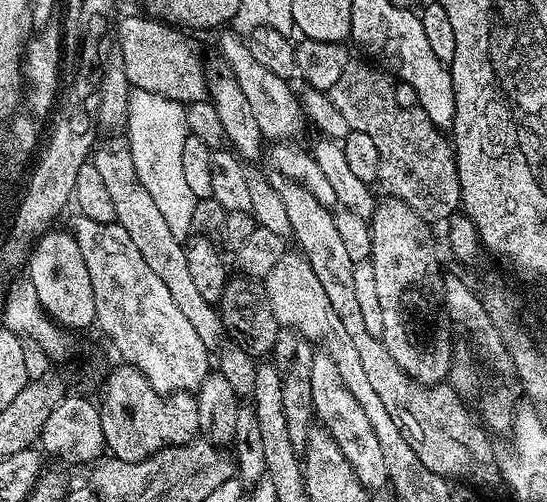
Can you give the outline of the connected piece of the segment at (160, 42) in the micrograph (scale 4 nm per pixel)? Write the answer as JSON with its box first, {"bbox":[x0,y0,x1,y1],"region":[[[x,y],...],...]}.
{"bbox":[119,17,208,104],"region":[[[121,17],[123,40],[120,49],[119,65],[124,67],[129,87],[145,90],[157,98],[169,98],[171,102],[189,104],[202,101],[208,93],[206,73],[200,67],[192,46],[177,29],[169,28],[163,21],[151,22],[148,18]]]}

